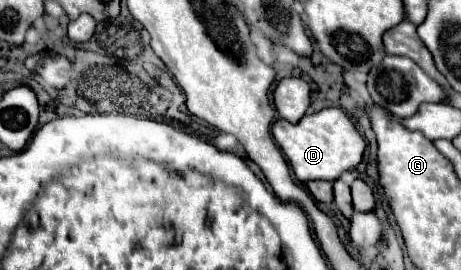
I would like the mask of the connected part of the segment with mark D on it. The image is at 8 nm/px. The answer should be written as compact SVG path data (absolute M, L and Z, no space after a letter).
M326 108L314 114L306 114L298 124L290 124L288 120L280 118L272 126L272 136L276 146L282 150L284 158L292 162L294 176L300 182L310 180L336 182L344 172L356 168L362 162L366 150L364 138L340 108Z

